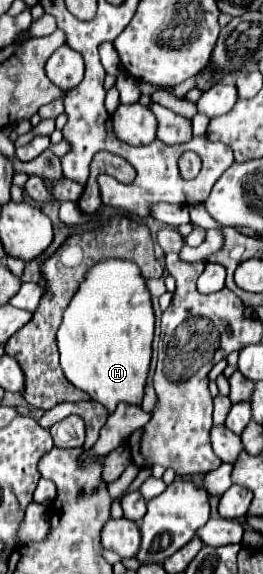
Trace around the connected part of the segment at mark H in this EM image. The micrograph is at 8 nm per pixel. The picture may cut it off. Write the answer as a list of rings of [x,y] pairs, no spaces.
[[[100,261],[64,311],[58,329],[60,365],[66,379],[114,413],[118,403],[142,405],[150,371],[154,313],[144,277],[132,261]]]

